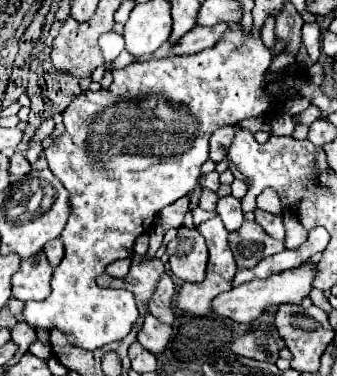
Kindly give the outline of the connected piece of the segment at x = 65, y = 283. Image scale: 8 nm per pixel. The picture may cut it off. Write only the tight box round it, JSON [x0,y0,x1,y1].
[22,24,306,352]

